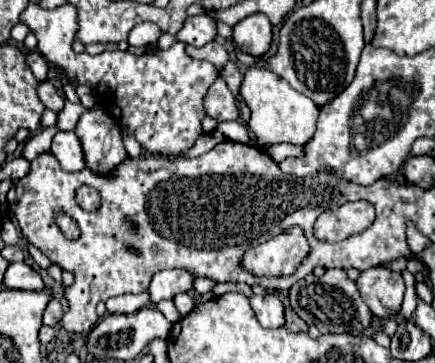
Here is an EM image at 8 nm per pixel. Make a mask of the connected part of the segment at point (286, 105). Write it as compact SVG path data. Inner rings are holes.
M250 67L244 75L240 95L246 99L248 107L252 109L252 117L248 121L252 133L256 135L258 145L278 145L278 143L292 143L292 145L306 145L314 131L320 109L312 99L304 93L292 89L284 79L264 67Z

